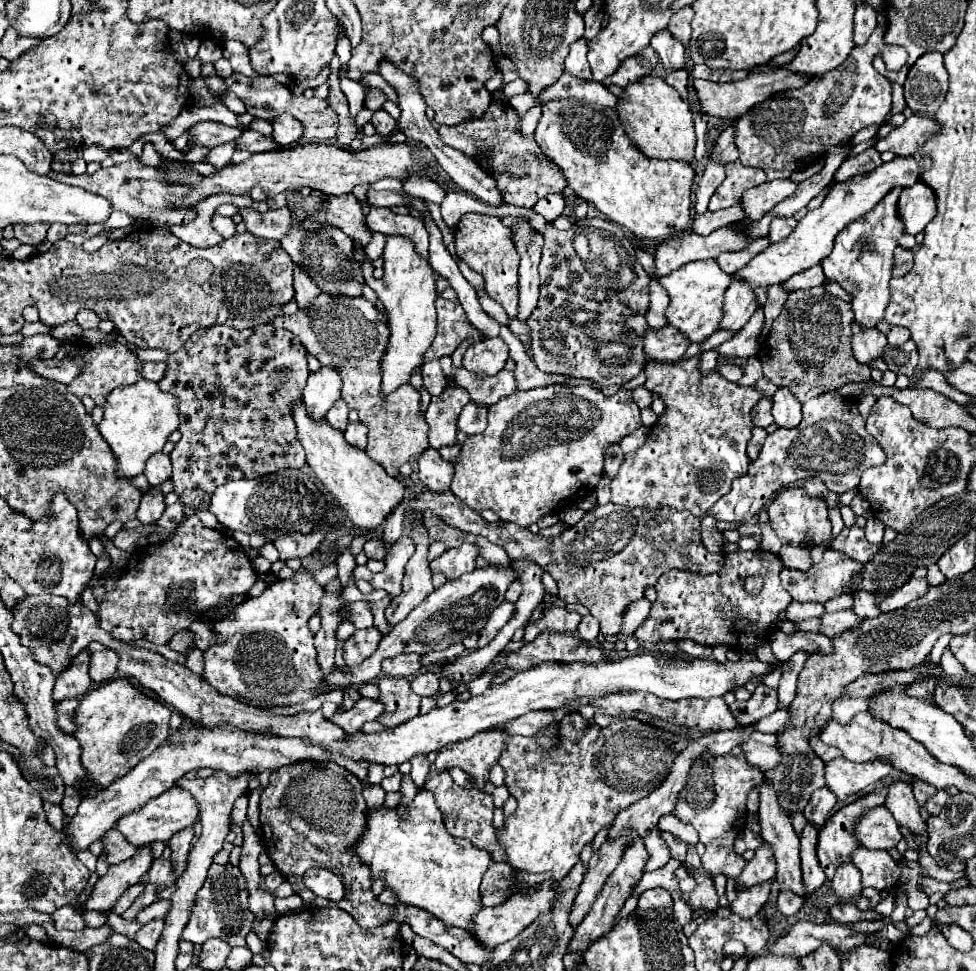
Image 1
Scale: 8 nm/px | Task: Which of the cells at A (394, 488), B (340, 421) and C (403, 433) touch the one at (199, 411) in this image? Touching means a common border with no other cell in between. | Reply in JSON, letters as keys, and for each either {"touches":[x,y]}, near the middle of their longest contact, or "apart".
{"A":{"touches":[296,430]},"B":"apart","C":{"touches":[293,334]}}

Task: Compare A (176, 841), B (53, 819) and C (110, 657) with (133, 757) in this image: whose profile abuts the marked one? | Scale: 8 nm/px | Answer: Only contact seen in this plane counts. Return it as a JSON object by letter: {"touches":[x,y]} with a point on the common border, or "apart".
{"A":"apart","B":"apart","C":{"touches":[105,681]}}

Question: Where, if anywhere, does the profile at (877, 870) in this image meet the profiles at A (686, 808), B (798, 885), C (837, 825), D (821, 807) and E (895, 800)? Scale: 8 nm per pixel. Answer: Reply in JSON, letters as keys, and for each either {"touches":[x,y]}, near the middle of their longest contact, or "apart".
{"A":"apart","B":"apart","C":{"touches":[852,853]},"D":"apart","E":"apart"}

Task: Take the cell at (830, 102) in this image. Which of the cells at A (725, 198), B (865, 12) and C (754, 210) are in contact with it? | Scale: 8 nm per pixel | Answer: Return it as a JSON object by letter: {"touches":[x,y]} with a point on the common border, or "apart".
{"A":{"touches":[754,167]},"B":{"touches":[867,39]},"C":{"touches":[778,178]}}

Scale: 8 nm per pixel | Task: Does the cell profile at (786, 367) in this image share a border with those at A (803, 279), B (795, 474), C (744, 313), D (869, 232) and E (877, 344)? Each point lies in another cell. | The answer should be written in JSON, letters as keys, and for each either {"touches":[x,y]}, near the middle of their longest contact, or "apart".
{"A":{"touches":[805,288]},"B":{"touches":[818,395]},"C":"apart","D":{"touches":[852,310]},"E":{"touches":[852,348]}}

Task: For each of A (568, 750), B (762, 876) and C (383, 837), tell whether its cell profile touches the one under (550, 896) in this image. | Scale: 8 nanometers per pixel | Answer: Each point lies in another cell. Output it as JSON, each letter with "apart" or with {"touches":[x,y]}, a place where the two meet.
{"A":{"touches":[538,885]},"B":"apart","C":{"touches":[473,915]}}

